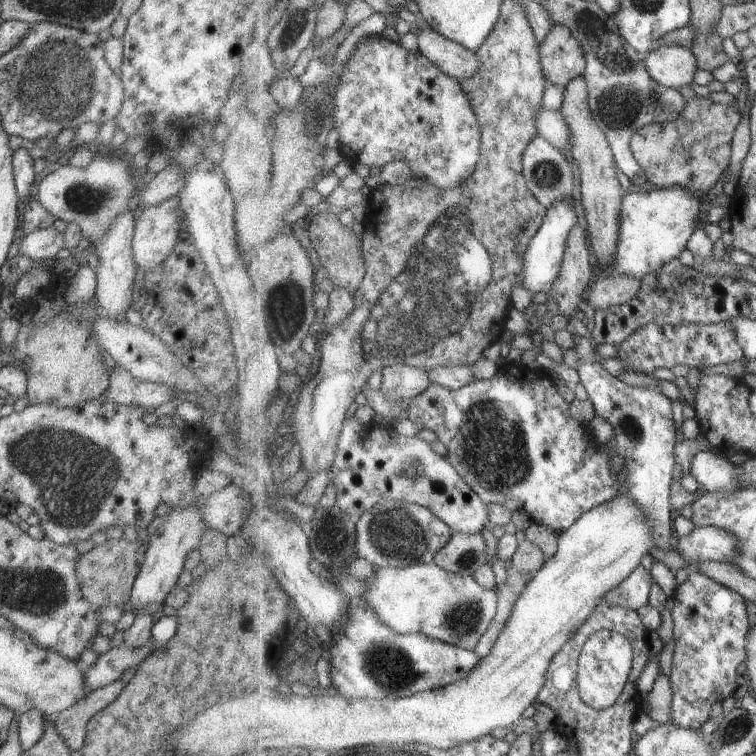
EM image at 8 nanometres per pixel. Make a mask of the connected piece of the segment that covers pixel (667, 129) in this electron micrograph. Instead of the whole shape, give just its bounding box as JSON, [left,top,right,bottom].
[633,97,742,196]

